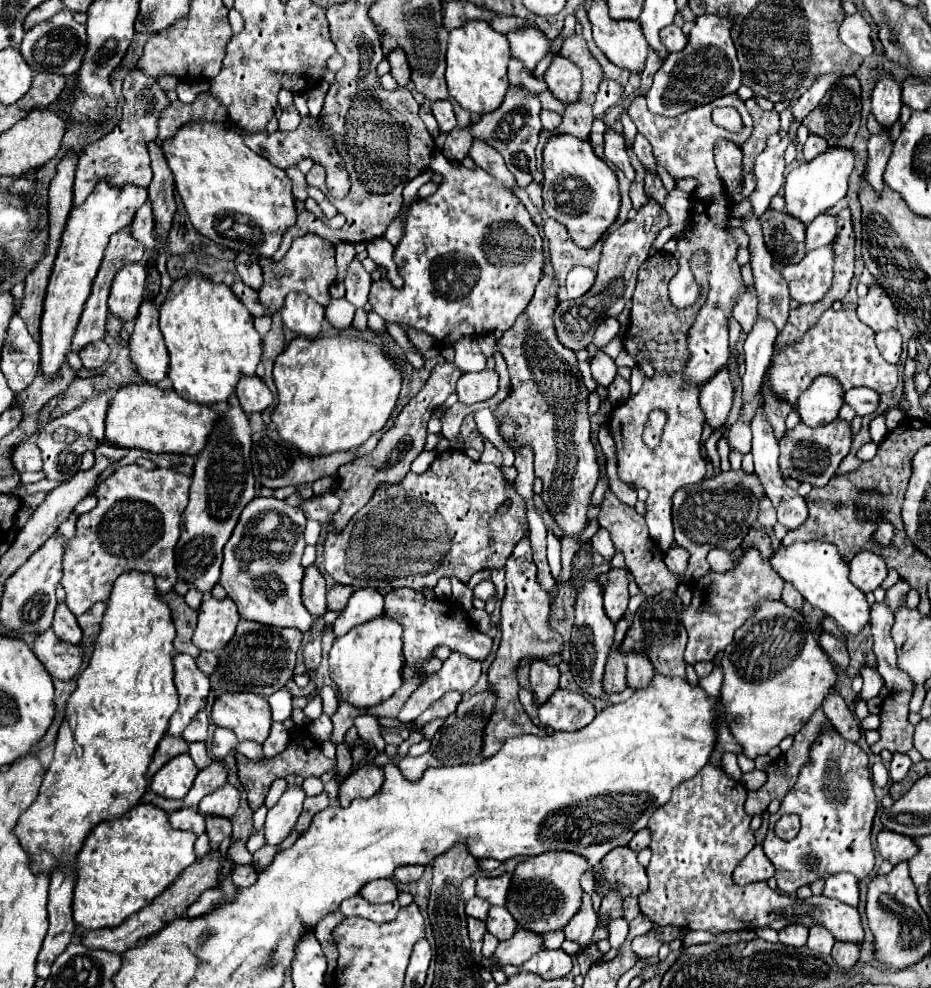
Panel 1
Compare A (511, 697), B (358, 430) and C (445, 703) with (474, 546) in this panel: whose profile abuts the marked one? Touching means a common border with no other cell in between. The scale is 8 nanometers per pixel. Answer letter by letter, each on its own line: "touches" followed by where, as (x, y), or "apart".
A: touches (512, 550)
B: apart
C: apart

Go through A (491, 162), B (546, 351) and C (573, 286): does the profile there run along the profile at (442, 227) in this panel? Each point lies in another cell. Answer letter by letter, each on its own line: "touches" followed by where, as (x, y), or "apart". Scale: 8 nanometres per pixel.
A: touches (496, 177)
B: touches (527, 305)
C: apart

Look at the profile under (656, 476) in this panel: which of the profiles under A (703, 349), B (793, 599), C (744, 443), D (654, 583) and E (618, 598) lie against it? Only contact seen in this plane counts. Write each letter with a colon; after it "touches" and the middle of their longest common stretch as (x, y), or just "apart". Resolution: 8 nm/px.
A: touches (689, 380)
B: apart
C: apart
D: touches (650, 535)
E: apart

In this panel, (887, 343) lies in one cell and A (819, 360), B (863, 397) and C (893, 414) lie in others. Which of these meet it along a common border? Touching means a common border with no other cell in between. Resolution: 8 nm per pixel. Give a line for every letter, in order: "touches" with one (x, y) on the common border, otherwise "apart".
A: touches (881, 353)
B: apart
C: apart

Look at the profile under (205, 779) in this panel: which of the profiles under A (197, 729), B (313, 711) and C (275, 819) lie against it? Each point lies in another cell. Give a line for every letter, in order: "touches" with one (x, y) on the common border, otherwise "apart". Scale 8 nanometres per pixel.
A: apart
B: apart
C: apart

